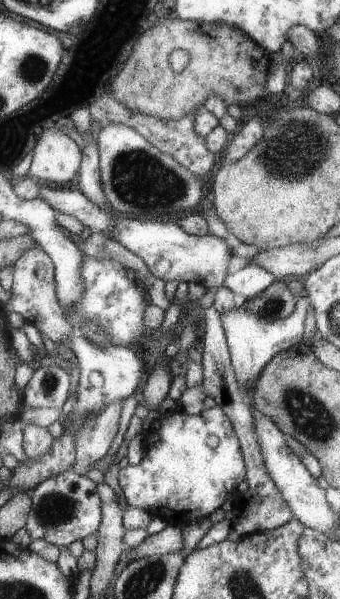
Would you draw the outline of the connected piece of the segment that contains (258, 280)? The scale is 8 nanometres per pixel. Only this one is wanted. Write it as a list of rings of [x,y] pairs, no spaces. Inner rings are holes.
[[[251,261],[237,272],[228,274],[224,278],[222,285],[235,294],[241,295],[246,300],[253,295],[257,295],[259,291],[269,286],[275,279],[274,274],[267,272],[257,263]]]

